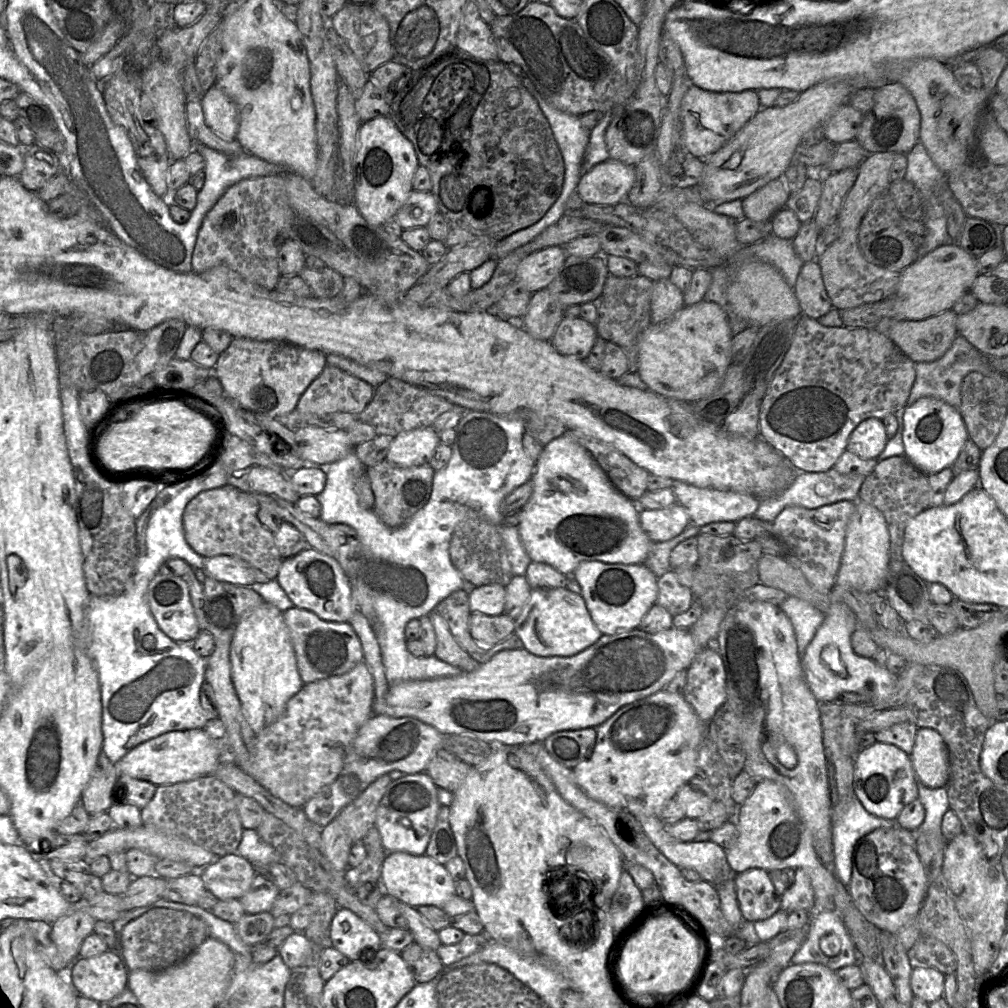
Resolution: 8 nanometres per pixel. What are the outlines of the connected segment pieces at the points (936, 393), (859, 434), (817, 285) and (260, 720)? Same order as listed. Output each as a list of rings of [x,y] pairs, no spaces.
[[[957,334],[949,349],[934,361],[920,361],[915,363],[916,378],[911,389],[909,398],[902,408],[896,411],[898,431],[903,433],[904,412],[907,407],[924,397],[934,397],[949,405],[956,407],[960,402],[961,385],[964,378],[973,371],[989,373],[993,370],[991,357],[983,354],[971,345],[962,335]]]
[[[871,417],[863,420],[853,430],[846,449],[863,459],[877,458],[888,440],[882,420]]]
[[[818,261],[803,263],[794,287],[802,315],[817,319],[834,309],[826,291]]]
[[[268,602],[245,614],[239,622],[231,642],[230,661],[235,691],[256,734],[276,721],[289,699],[304,686],[283,612]]]

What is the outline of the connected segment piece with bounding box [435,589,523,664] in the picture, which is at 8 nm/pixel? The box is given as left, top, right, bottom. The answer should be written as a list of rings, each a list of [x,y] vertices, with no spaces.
[[[464,589],[451,593],[438,603],[435,610],[447,622],[452,636],[460,647],[480,664],[486,663],[502,650],[523,647],[521,639],[515,633],[493,645],[483,646],[476,642],[469,630],[469,616],[472,611],[469,606],[469,594]]]

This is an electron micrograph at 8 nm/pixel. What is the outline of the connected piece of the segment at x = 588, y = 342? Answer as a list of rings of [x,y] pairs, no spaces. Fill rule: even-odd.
[[[564,315],[550,342],[563,355],[586,359],[597,337],[595,325],[580,316]]]

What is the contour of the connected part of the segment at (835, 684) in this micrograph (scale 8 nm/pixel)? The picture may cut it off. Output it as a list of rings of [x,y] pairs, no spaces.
[[[831,600],[830,608],[818,628],[812,641],[801,655],[801,663],[805,680],[819,703],[839,702],[839,696],[844,692],[856,692],[864,695],[867,702],[877,708],[877,711],[890,709],[888,699],[893,694],[898,675],[879,666],[872,658],[862,657],[854,652],[851,646],[851,635],[859,628],[859,621],[854,612],[842,600]]]

